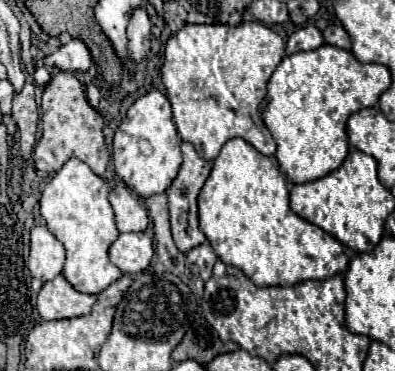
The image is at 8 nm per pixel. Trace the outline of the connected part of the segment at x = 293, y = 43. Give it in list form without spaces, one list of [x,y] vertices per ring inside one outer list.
[[[307,24],[299,30],[295,30],[289,40],[287,40],[287,54],[293,54],[293,52],[299,52],[299,50],[315,50],[319,46],[325,44],[325,38],[323,38],[323,32],[313,26],[313,24]]]

